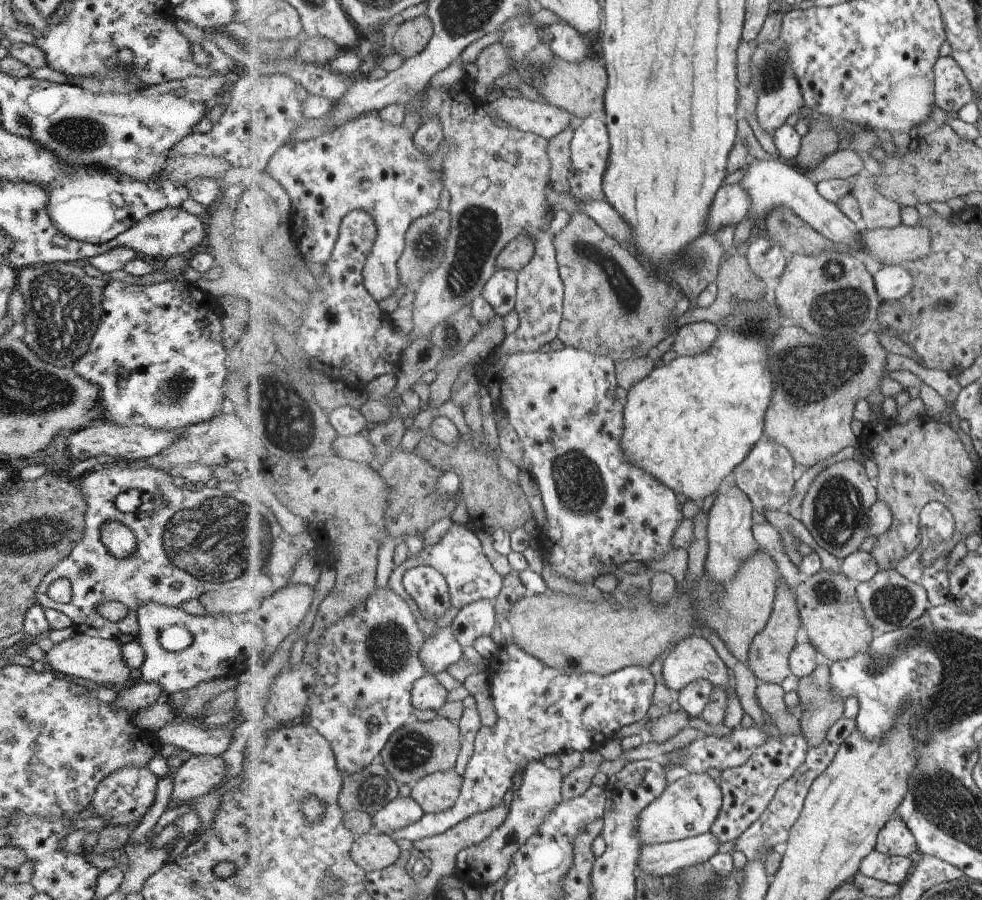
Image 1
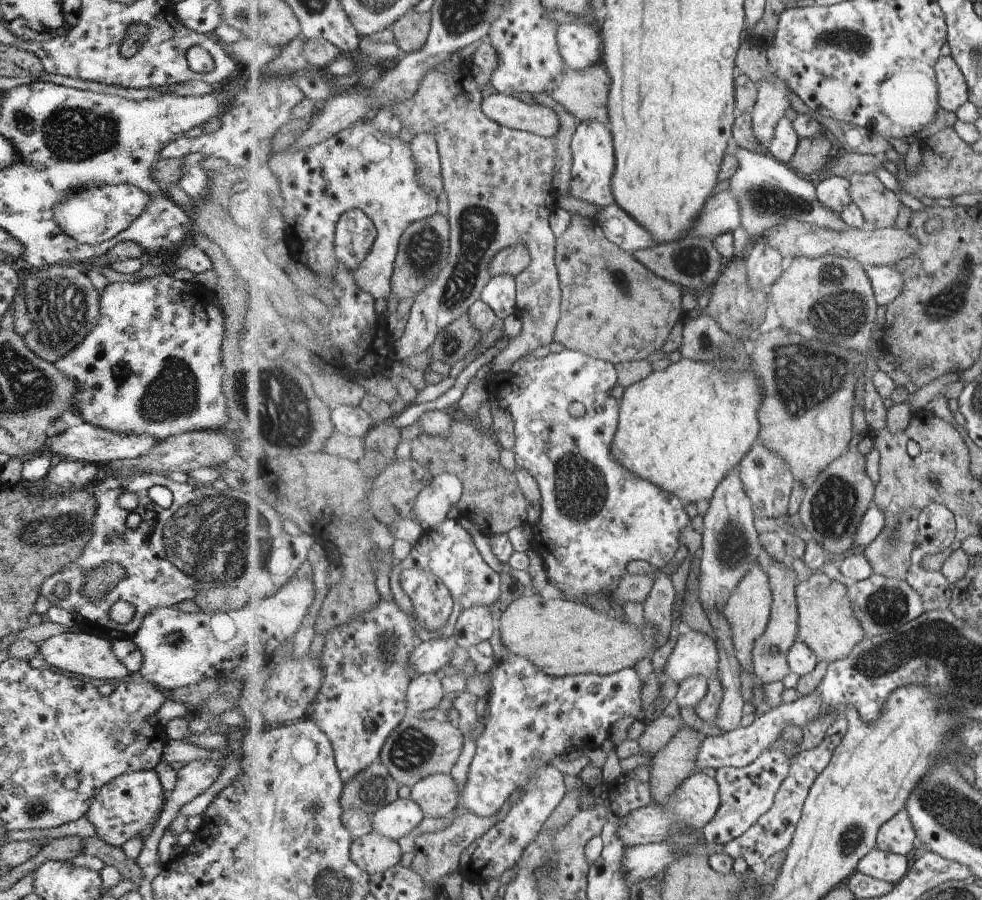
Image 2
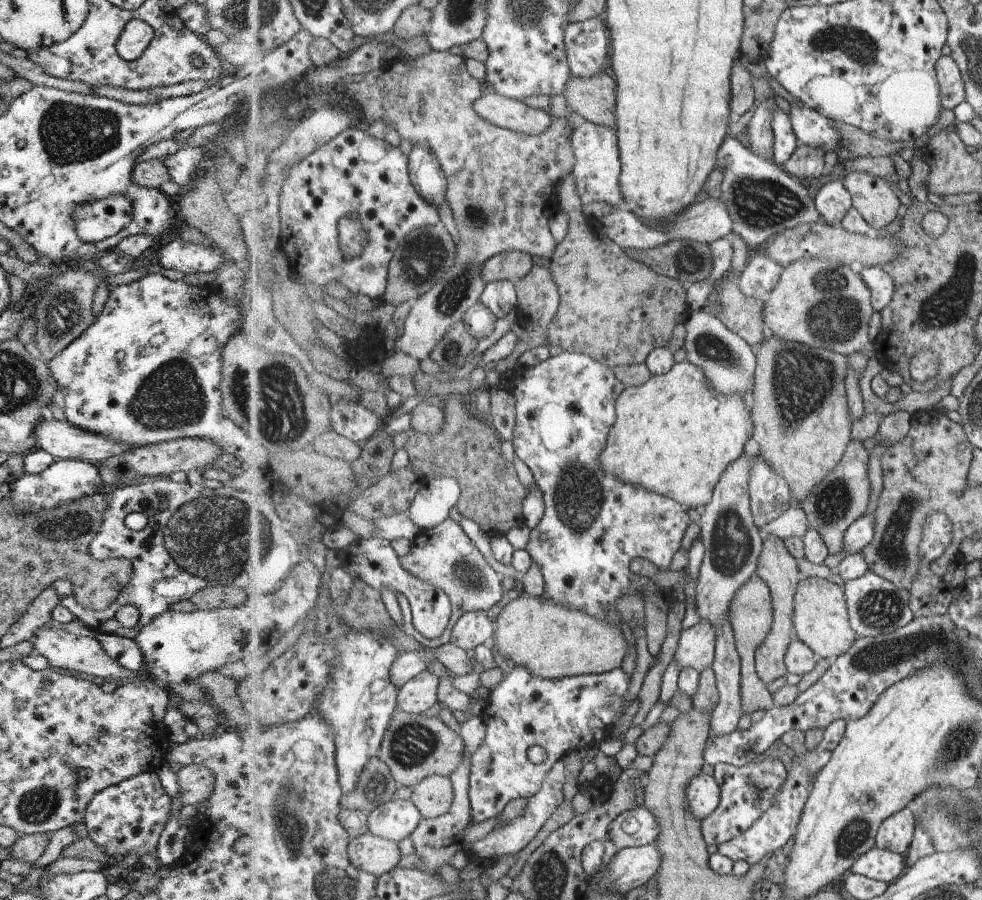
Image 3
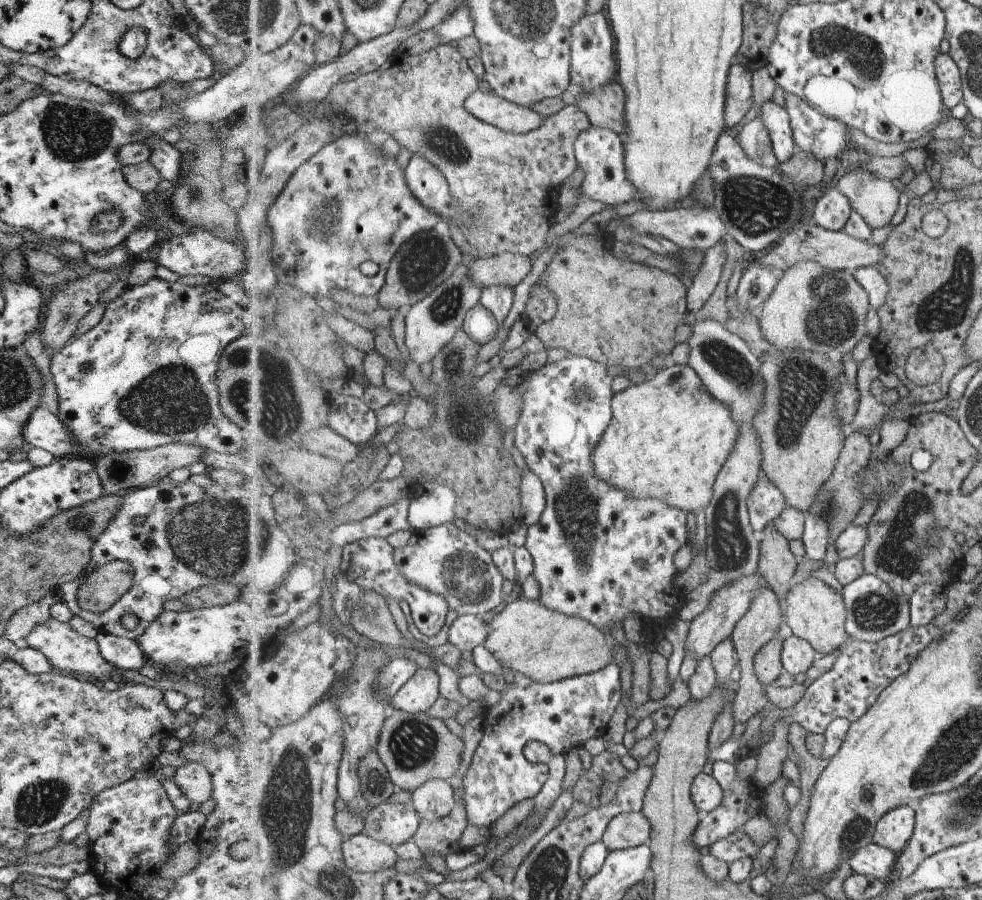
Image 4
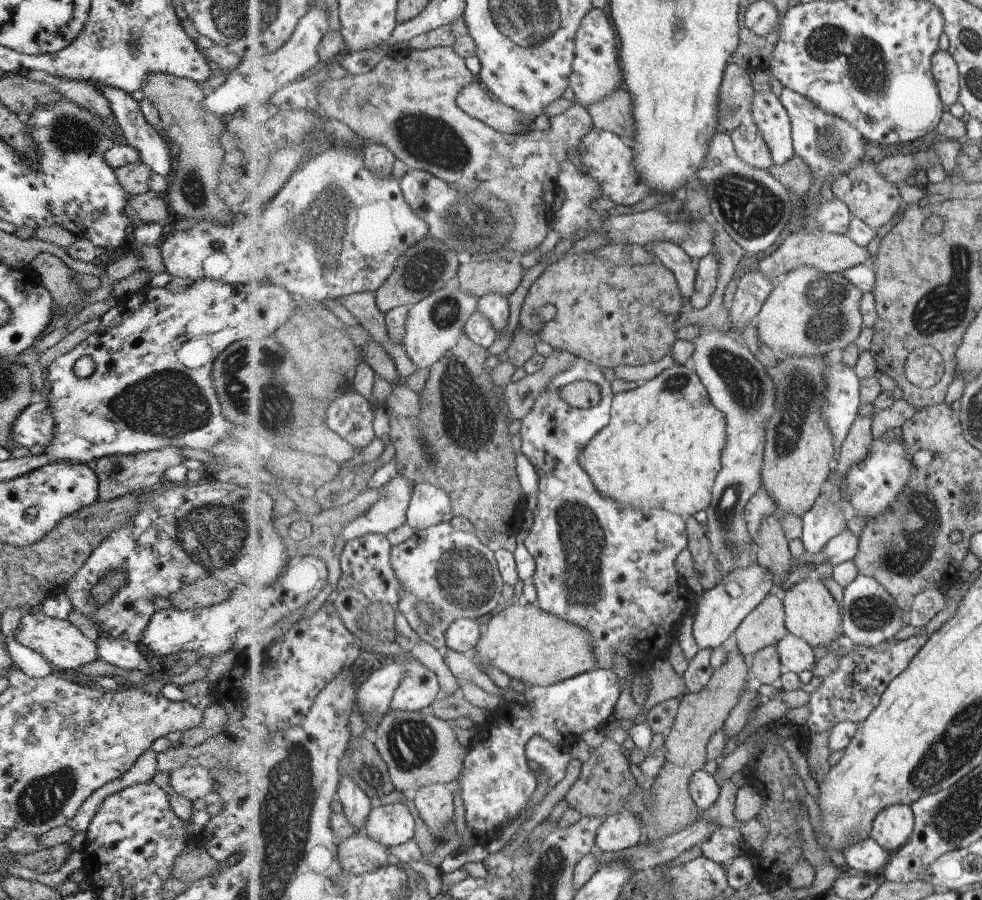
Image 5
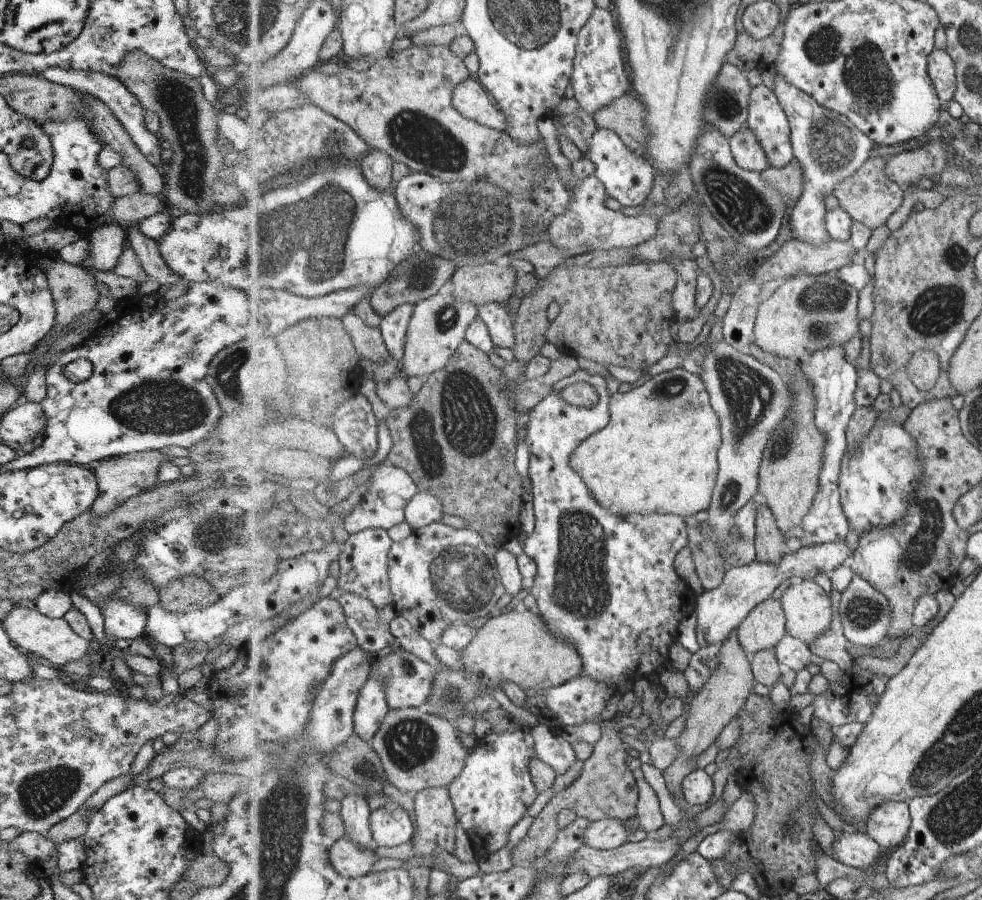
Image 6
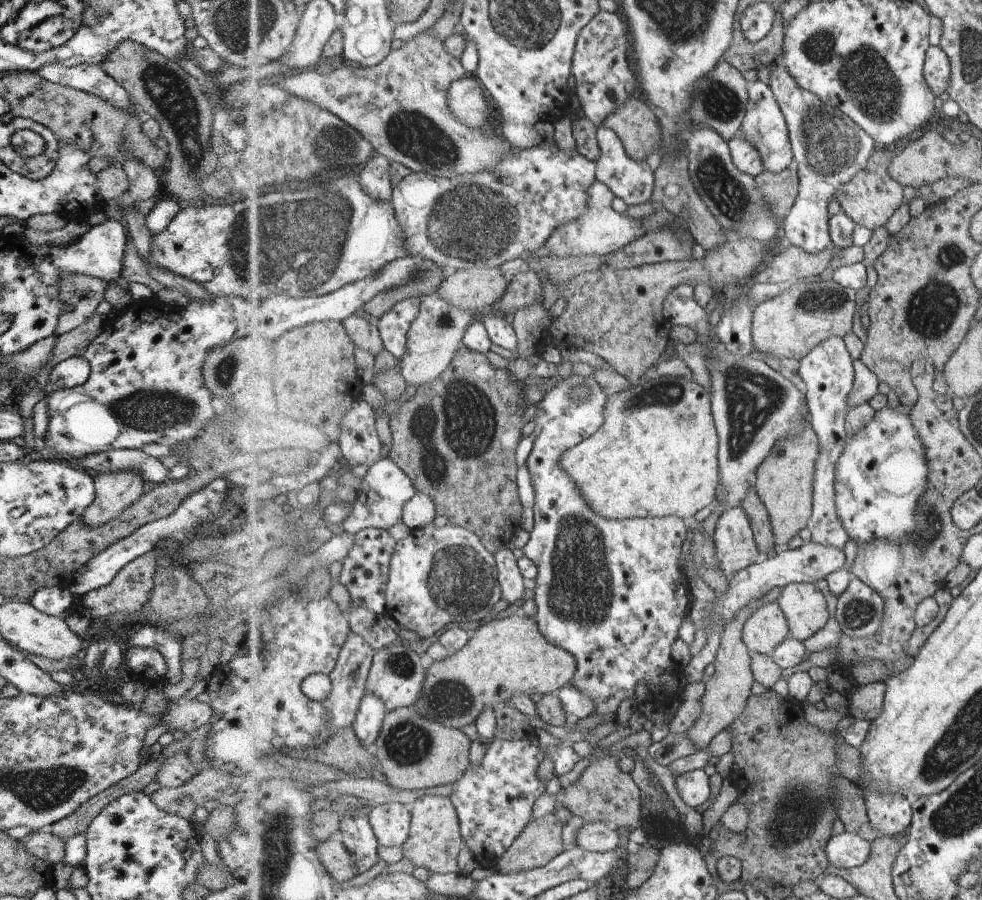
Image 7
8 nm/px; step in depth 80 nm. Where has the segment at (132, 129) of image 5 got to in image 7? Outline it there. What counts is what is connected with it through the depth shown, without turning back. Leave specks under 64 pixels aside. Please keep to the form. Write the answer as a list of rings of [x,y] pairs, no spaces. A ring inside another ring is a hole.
[[[45,63],[35,71],[41,78],[74,89],[85,91],[109,101],[115,108],[134,110],[134,102],[99,65],[81,63],[63,66],[59,63]]]

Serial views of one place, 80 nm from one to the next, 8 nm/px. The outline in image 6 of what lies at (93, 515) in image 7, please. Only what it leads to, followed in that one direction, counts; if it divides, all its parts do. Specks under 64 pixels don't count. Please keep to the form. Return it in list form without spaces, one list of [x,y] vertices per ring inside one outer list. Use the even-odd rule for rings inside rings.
[[[158,450],[127,453],[118,457],[109,457],[93,468],[96,480],[97,496],[89,510],[96,516],[111,512],[116,506],[128,498],[138,495],[141,491],[149,490],[156,484],[156,472],[161,463],[167,463],[171,457],[162,455]]]

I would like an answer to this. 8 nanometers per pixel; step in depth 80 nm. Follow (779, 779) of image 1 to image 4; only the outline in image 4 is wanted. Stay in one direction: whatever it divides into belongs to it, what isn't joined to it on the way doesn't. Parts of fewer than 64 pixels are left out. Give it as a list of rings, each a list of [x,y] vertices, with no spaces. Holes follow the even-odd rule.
[[[715,761],[713,763],[714,777],[719,781],[719,784],[724,788],[724,799],[722,803],[711,813],[702,815],[700,826],[696,828],[696,834],[692,836],[692,841],[700,848],[703,846],[710,847],[721,838],[727,838],[729,834],[736,830],[742,830],[741,826],[751,818],[759,810],[754,809],[750,800],[754,797],[751,790],[751,782],[753,779],[741,781],[737,778],[737,768],[729,761]]]

